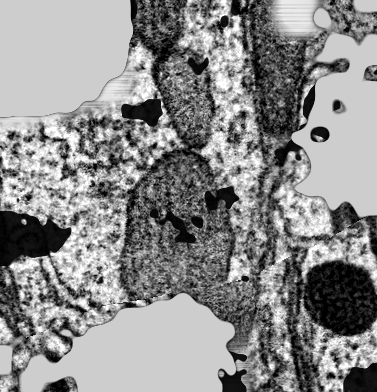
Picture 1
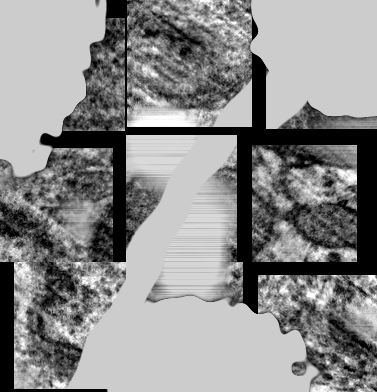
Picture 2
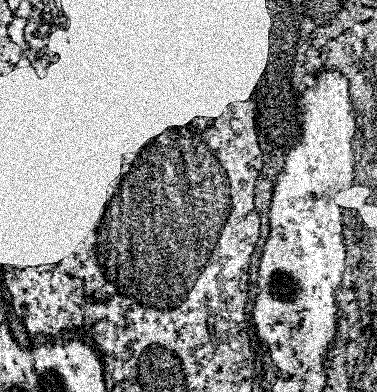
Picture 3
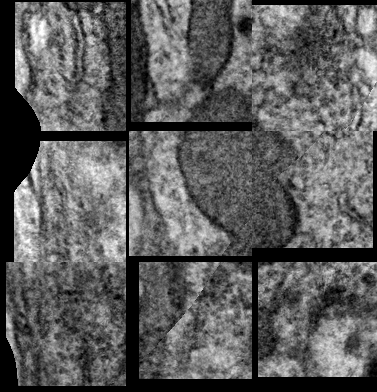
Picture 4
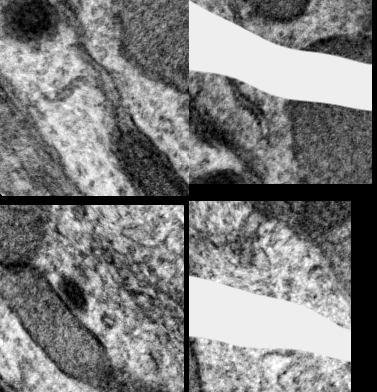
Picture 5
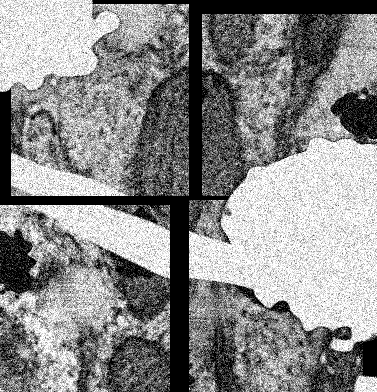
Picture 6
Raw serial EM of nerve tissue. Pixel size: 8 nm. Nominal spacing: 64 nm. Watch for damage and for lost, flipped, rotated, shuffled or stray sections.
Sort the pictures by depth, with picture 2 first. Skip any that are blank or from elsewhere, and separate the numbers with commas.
2, 4, 3, 5, 1, 6

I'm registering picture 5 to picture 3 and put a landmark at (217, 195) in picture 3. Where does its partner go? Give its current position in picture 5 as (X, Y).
(140, 52)

